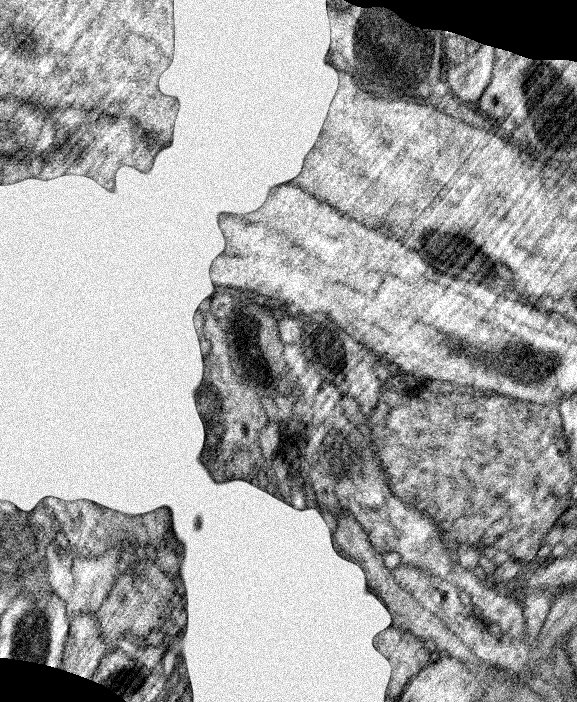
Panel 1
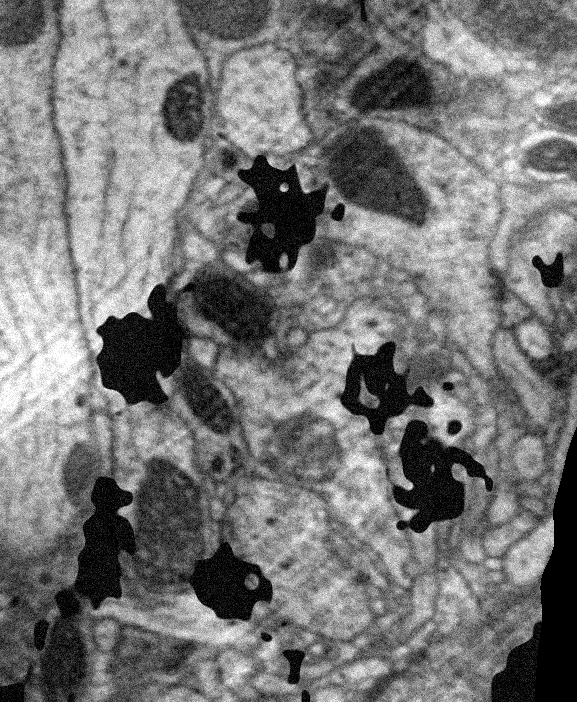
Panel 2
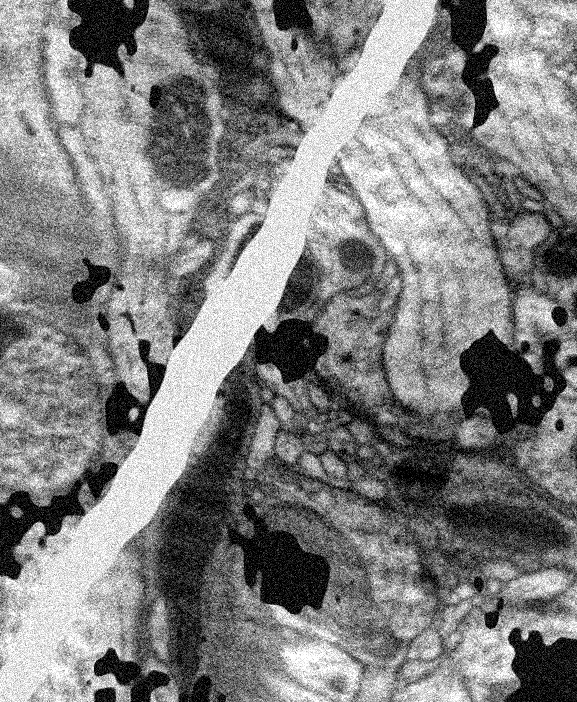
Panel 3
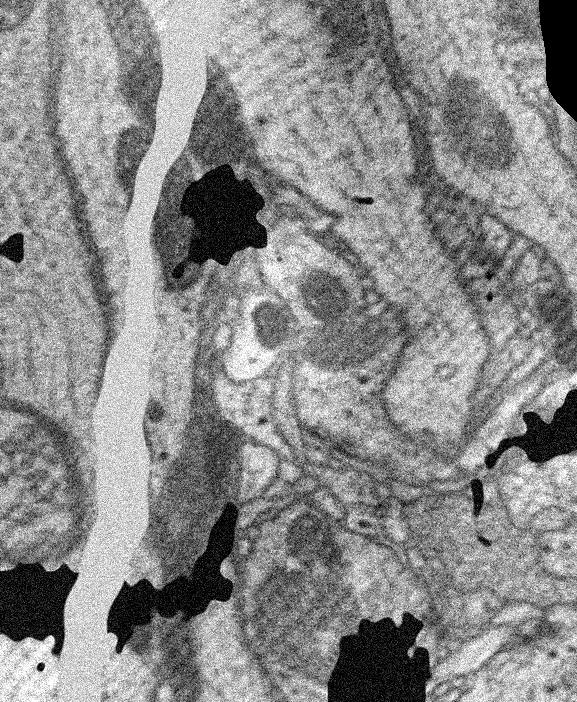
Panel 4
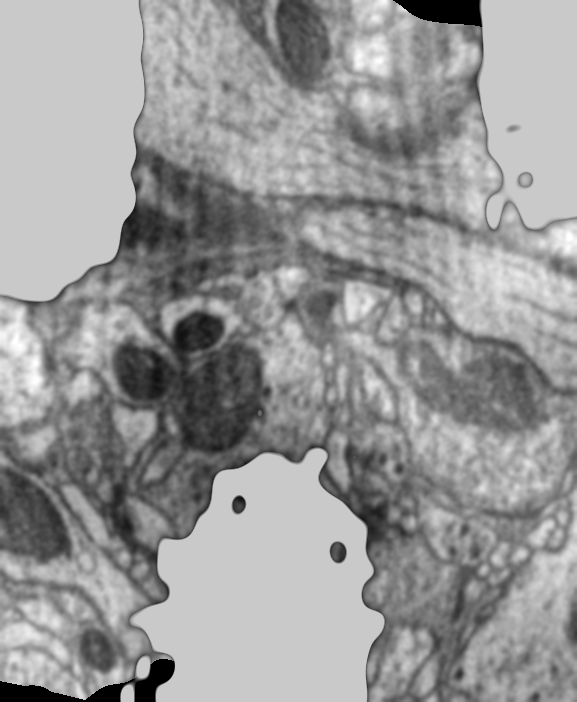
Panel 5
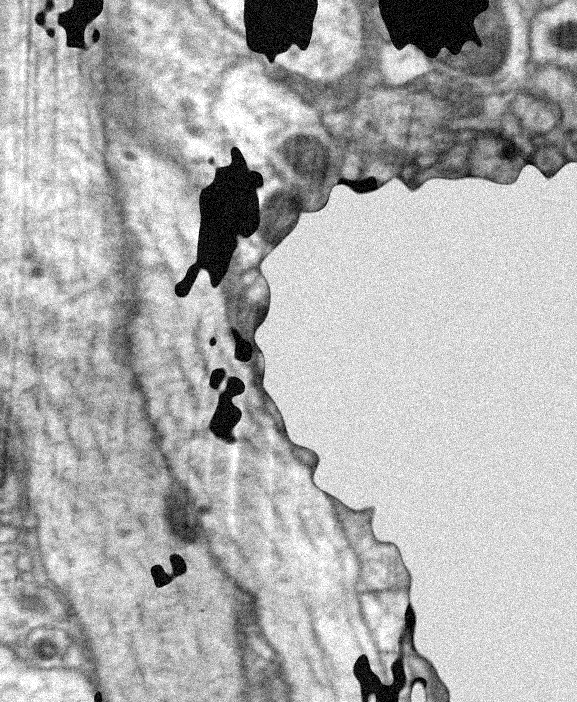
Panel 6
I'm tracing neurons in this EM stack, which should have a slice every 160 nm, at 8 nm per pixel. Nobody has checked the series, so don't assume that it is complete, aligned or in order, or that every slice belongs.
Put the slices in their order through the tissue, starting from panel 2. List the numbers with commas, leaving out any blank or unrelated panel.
2, 1, 6, 5, 4, 3

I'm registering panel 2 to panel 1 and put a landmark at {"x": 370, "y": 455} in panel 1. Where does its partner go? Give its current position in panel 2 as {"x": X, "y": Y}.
{"x": 289, "y": 475}

